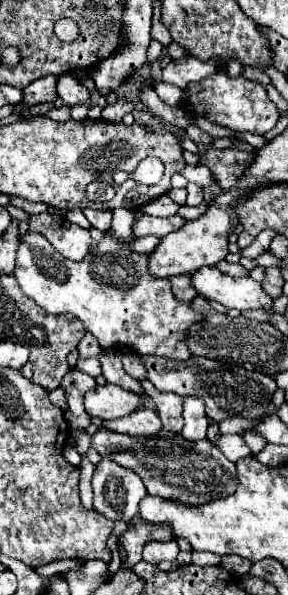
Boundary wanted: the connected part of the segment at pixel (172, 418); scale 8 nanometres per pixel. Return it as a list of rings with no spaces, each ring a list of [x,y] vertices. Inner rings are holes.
[[[148,380],[142,382],[142,388],[156,402],[158,416],[162,420],[162,428],[180,432],[182,430],[182,398],[178,394],[164,394],[164,392],[156,390]]]

